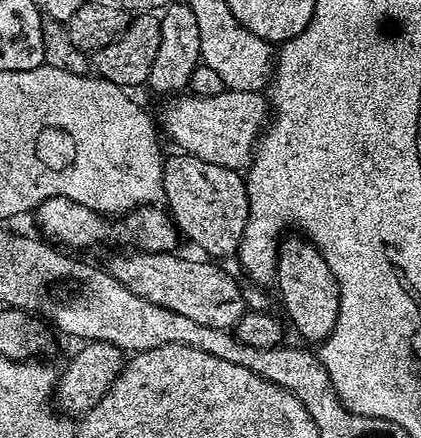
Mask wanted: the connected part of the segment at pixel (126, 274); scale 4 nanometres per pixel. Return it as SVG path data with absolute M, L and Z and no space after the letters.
M136 248L130 254L117 254L107 263L111 276L130 289L135 296L141 296L153 304L166 306L173 312L187 316L196 323L208 328L227 330L236 327L237 321L245 315L247 303L241 286L224 270L224 265L213 260L192 262L180 258L180 253L166 252L151 254Z

